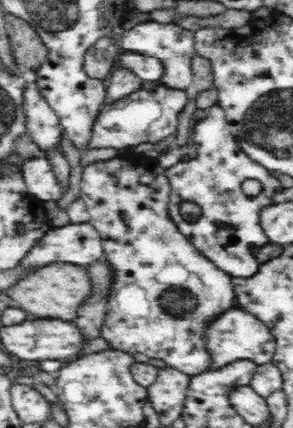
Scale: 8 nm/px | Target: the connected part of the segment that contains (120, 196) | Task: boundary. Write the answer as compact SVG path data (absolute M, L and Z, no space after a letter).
M138 155L135 158L121 160L119 157L109 159L108 161L98 161L85 167L82 170L82 178L80 182L80 198L85 203L90 214L90 223L96 228L102 239L102 248L105 254L105 262L110 268L112 274L112 282L110 290L107 293L107 313L103 320L101 328L99 328L99 337L103 338L111 349L123 351L129 354L145 354L149 358L157 358L157 360L164 360L167 365L173 366L187 372L187 374L197 376L203 374L205 371L211 370L214 365L213 355L208 349L208 330L225 312L235 310L238 308L238 301L236 298L236 288L233 284L234 280L225 274L223 270L219 270L213 262L200 254L189 242L189 240L179 234L175 225L171 223L169 215L167 215L167 204L169 202L171 187L168 178L164 174L165 168L158 164L157 156L155 155Z

